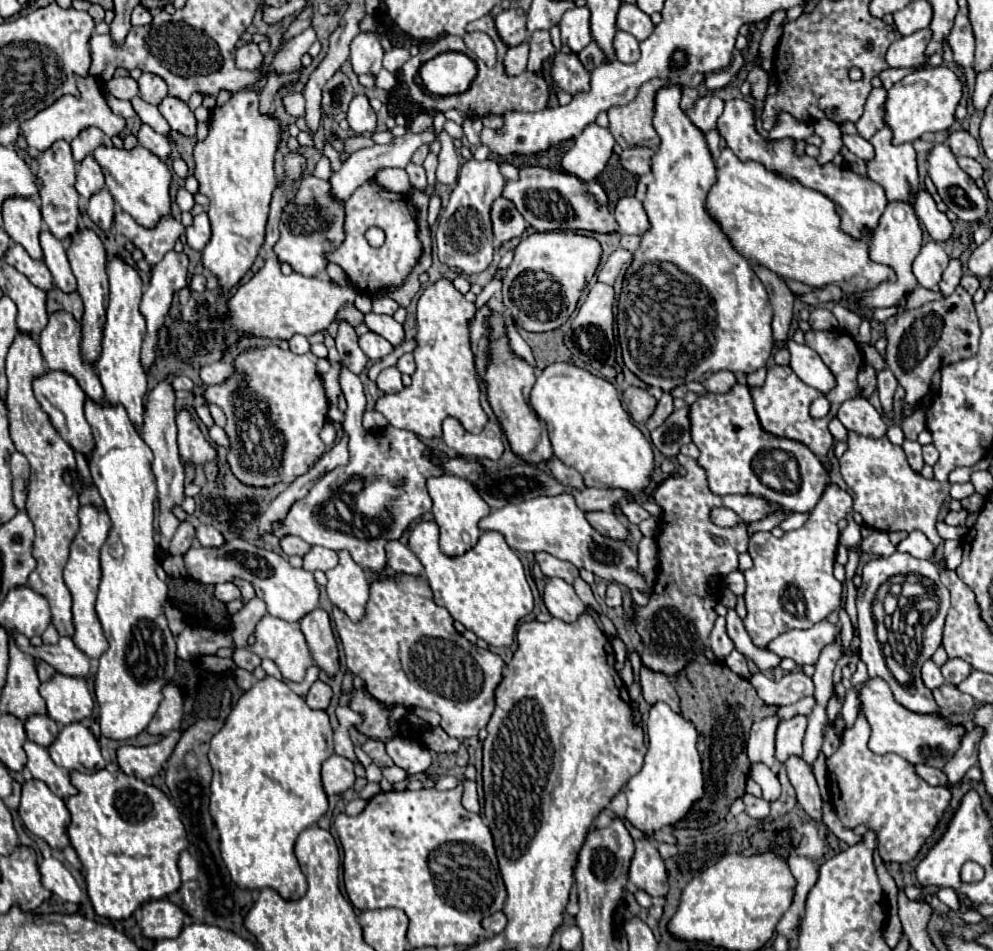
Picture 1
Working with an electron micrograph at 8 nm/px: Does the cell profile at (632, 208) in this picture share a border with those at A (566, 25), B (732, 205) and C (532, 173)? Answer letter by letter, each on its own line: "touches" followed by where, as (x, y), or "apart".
A: apart
B: apart
C: touches (616, 221)

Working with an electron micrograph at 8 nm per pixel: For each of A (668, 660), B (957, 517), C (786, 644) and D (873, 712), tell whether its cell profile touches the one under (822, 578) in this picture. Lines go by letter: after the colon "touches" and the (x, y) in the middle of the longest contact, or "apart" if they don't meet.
A: touches (749, 543)
B: apart
C: touches (796, 629)
D: apart

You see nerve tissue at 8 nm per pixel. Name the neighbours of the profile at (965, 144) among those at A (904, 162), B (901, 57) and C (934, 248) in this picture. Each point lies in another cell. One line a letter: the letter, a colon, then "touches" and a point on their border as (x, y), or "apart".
A: apart
B: apart
C: apart

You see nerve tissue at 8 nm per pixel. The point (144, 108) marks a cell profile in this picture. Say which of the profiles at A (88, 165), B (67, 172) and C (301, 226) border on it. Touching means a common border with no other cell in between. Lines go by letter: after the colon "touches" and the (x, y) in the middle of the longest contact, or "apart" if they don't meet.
A: apart
B: apart
C: apart

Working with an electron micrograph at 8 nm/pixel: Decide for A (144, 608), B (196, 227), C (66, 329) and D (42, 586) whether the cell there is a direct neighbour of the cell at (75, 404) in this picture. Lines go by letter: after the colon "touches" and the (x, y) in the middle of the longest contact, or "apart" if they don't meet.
A: touches (89, 427)
B: apart
C: touches (73, 377)
D: touches (46, 413)

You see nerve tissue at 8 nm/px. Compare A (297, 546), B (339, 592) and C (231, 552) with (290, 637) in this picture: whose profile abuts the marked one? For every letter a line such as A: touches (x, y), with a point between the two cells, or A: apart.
A: apart
B: apart
C: touches (281, 618)

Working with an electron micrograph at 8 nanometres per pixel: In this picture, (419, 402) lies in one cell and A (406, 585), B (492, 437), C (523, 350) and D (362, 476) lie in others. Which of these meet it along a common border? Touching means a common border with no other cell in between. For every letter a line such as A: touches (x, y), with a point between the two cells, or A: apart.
A: apart
B: touches (480, 405)
C: apart
D: touches (412, 432)

